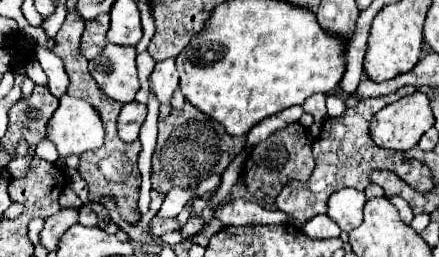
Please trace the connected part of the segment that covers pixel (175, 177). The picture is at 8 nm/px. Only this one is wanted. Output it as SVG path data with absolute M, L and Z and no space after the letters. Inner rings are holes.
M186 101L182 109L172 109L172 115L158 123L158 143L152 155L152 187L168 195L174 187L190 189L190 181L196 173L206 173L206 177L214 173L220 175L244 149L244 143L246 137L230 137L220 123Z

